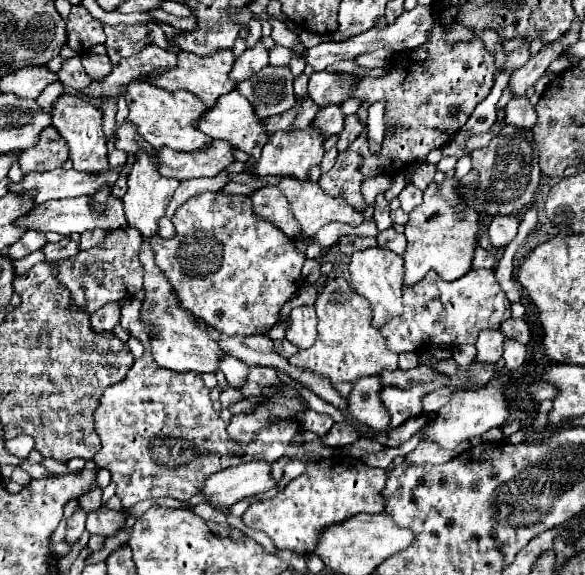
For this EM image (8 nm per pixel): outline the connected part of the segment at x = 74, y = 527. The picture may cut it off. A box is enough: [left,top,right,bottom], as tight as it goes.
[64,509,86,547]

